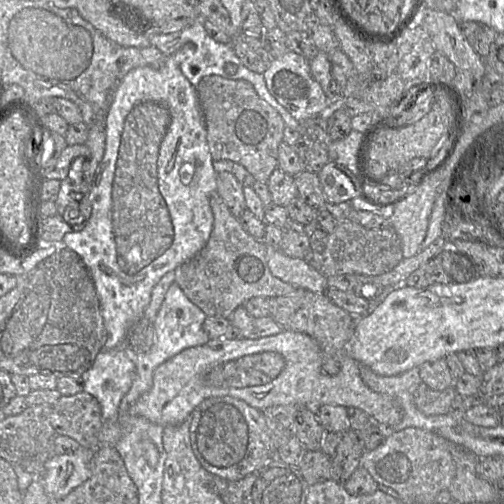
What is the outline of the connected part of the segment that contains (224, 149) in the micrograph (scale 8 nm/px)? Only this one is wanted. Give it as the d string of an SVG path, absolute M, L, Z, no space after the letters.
M219 75L203 77L194 86L207 131L213 161L230 160L245 167L256 181L267 183L278 168L278 147L285 123L279 113L259 97L251 83Z

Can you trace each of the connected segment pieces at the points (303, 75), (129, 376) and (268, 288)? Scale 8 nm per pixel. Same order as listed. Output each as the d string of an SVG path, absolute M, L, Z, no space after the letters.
M287 51L281 57L272 59L263 76L270 94L299 122L327 114L333 108L320 84L312 78L309 60L293 51Z
M123 348L102 349L93 365L81 375L83 391L98 401L104 422L119 421L119 405L134 376L135 365Z
M214 193L210 197L210 206L211 210L213 213L213 229L211 232L211 235L205 244L205 246L191 259L188 261L184 262L180 266L178 266L174 270L174 275L175 275L175 283L181 288L185 296L198 308L200 308L207 316L212 316L212 317L225 317L229 318L230 315L233 313L235 309L237 309L240 306L243 306L244 303L246 303L248 300L255 298L255 297L264 297L264 298L275 298L275 297L280 297L280 296L287 296L296 293L297 291L303 291L299 290L295 286L288 284L279 278L275 277L272 275L270 272L270 269L268 267L268 247L267 245L261 241L253 238L251 235L249 235L241 226L238 218L236 218L229 210L227 205L225 205L224 201L219 197L217 193Z

